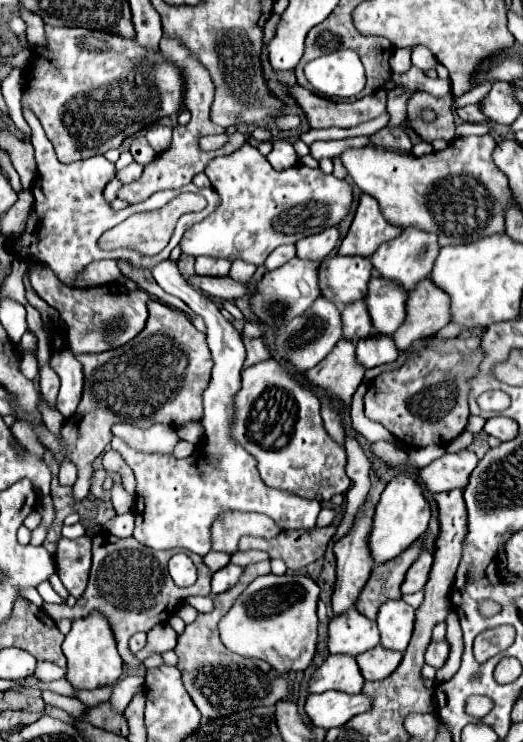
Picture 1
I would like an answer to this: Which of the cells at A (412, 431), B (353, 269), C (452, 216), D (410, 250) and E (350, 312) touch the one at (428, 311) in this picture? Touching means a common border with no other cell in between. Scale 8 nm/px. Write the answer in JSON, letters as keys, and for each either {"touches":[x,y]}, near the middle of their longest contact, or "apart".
{"A":{"touches":[418,339]},"B":"apart","C":"apart","D":{"touches":[417,283]},"E":"apart"}

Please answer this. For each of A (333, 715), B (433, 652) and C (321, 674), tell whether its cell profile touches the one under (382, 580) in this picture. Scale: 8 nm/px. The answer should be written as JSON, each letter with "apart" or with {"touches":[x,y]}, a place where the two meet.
{"A":"apart","B":"apart","C":"apart"}

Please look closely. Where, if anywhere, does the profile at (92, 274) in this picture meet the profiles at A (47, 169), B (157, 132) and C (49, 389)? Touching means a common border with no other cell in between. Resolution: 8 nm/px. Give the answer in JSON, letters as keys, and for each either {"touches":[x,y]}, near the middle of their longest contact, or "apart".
{"A":{"touches":[92,263]},"B":"apart","C":"apart"}

